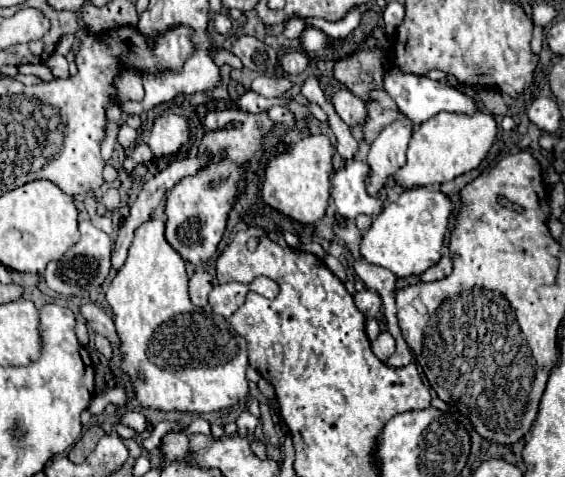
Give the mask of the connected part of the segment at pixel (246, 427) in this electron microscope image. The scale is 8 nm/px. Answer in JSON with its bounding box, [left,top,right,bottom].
[237,411,257,435]

